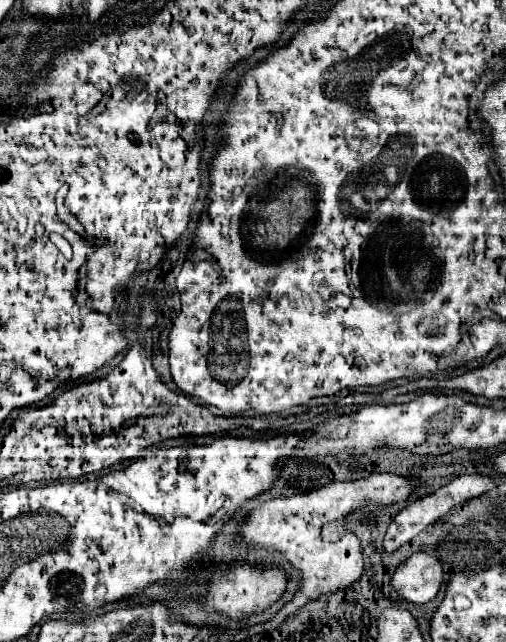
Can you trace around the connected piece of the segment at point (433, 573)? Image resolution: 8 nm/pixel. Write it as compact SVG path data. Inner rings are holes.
M417 553L409 557L403 565L397 567L393 575L393 587L395 591L417 605L429 603L437 597L439 587L443 583L443 567L441 563L427 555Z

